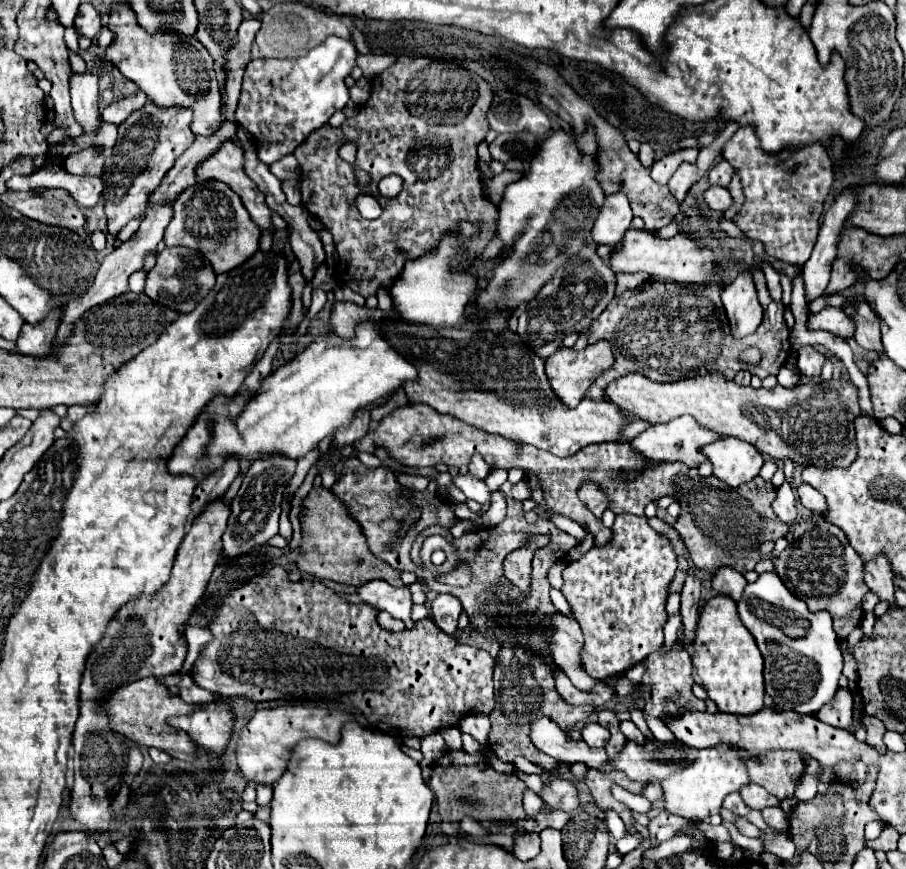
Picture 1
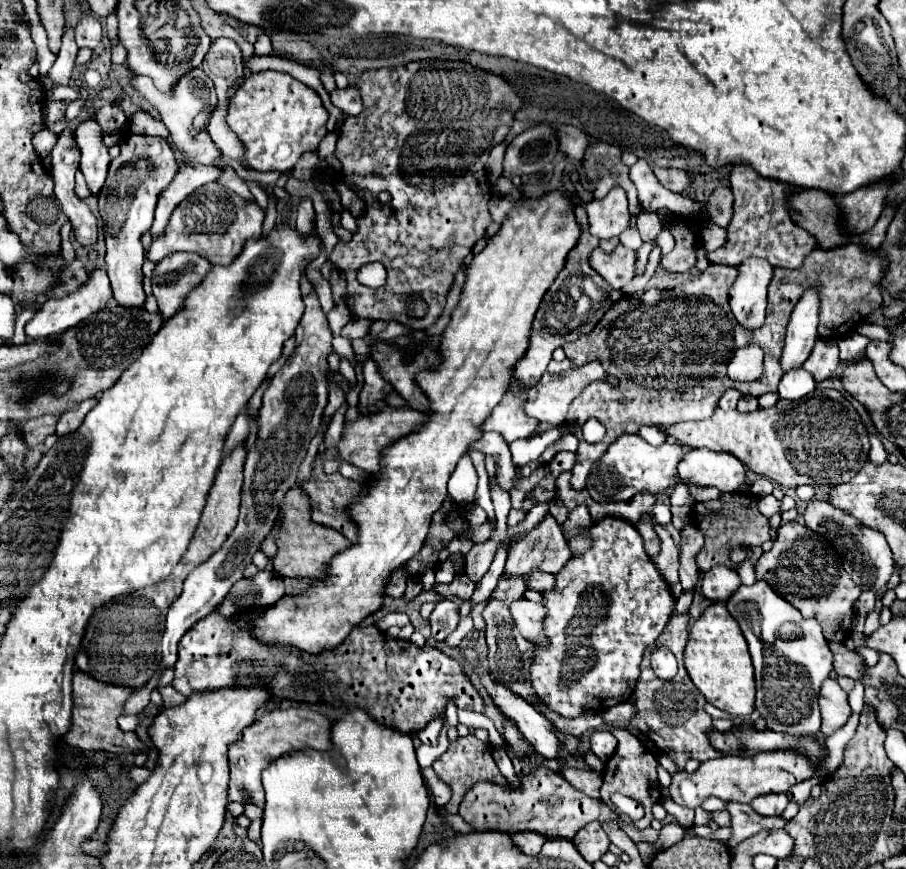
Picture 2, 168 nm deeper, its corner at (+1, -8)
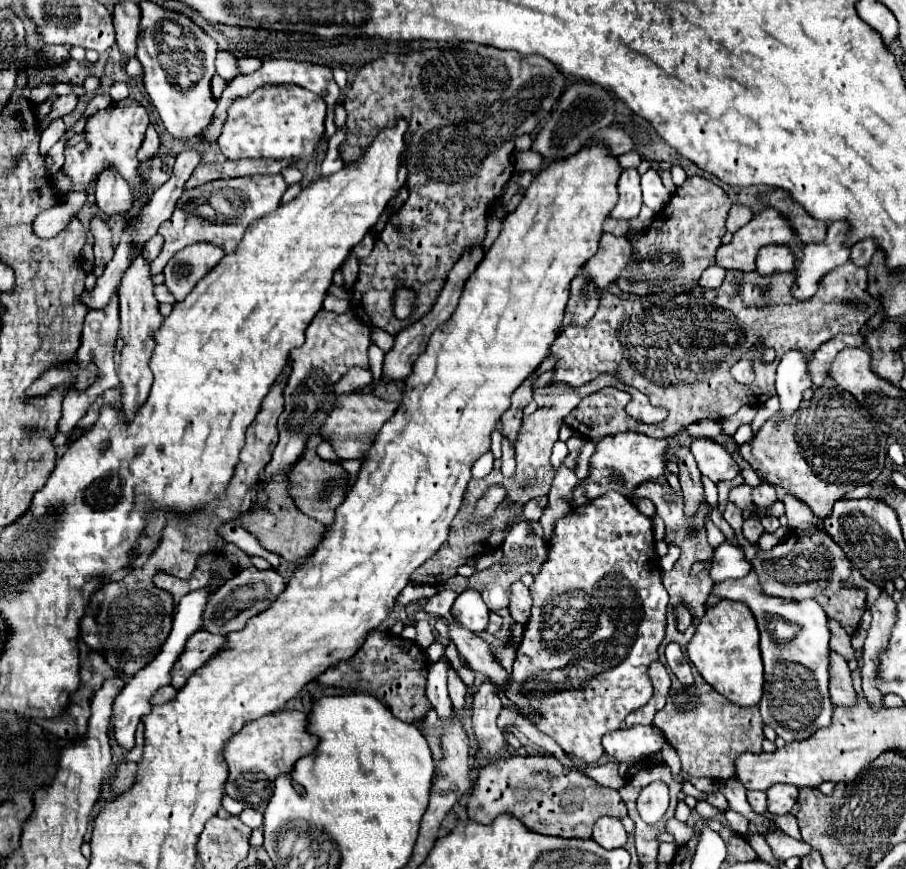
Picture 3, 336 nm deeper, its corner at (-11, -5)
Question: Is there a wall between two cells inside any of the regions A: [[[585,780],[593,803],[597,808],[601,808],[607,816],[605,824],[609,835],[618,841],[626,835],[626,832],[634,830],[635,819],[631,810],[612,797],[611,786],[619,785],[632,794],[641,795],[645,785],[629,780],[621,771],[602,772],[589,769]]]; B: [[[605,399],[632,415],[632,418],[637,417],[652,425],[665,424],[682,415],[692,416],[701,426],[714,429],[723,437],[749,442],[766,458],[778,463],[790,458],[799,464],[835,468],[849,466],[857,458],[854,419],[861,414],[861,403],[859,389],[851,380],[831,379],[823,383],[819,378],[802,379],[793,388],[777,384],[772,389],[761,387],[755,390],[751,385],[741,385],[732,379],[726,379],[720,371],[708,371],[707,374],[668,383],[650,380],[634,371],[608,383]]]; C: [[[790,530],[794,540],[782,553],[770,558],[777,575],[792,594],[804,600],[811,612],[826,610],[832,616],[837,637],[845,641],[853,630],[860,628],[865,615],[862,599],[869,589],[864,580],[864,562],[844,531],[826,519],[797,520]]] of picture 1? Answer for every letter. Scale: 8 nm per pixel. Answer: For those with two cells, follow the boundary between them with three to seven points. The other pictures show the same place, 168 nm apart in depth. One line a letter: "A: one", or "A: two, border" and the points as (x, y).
A: two, border (603, 810), (605, 808), (613, 809), (629, 830)
B: one
C: one

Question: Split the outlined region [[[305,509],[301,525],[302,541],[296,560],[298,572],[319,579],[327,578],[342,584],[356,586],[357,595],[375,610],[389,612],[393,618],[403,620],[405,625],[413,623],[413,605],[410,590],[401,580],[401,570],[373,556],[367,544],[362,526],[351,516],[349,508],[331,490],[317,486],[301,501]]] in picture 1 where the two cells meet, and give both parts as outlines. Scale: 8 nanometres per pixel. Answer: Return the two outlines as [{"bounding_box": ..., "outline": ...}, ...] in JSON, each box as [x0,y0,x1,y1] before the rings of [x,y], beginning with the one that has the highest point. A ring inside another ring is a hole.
[{"bounding_box":[296,486,405,588],"outline":[[[323,486],[314,487],[301,503],[305,516],[301,525],[302,541],[296,560],[298,572],[356,587],[377,579],[385,580],[396,588],[405,586],[401,580],[401,570],[396,570],[388,562],[373,556],[362,526],[331,490]]]},{"bounding_box":[356,580,413,625],"outline":[[[370,580],[356,588],[357,595],[365,604],[375,610],[389,612],[393,618],[403,620],[405,625],[413,623],[411,609],[413,605],[407,586],[396,588],[385,580]]]}]

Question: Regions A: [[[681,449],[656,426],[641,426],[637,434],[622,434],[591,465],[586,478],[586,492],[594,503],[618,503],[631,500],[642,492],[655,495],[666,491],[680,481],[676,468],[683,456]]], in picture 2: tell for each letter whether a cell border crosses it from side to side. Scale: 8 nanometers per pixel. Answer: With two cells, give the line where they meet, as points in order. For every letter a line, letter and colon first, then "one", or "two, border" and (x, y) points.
A: two, border (637, 434), (653, 445), (658, 445), (667, 440)

